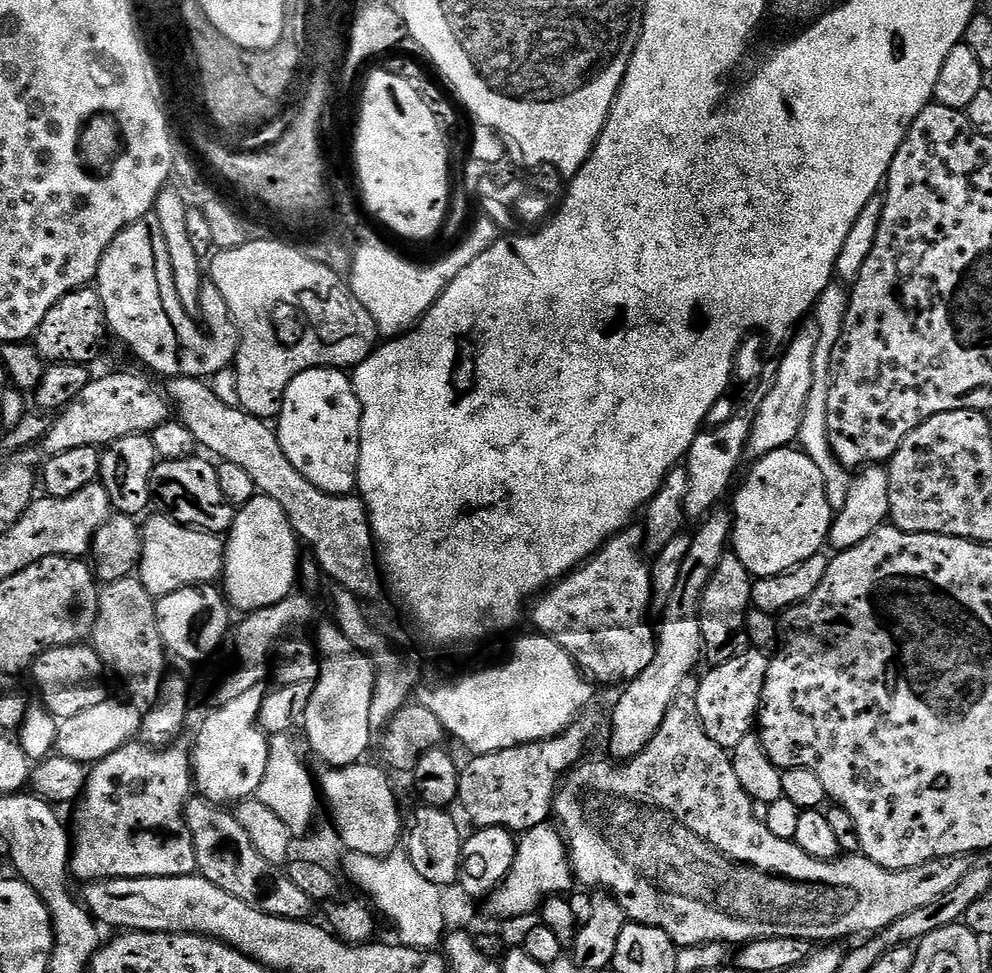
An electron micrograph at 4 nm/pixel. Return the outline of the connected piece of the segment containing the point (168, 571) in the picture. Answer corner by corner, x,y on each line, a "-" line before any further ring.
167,514
159,515
149,515
149,520
142,524
144,553
140,556
138,578
148,593
159,598
186,586
219,581
224,570
225,541
215,532
188,528

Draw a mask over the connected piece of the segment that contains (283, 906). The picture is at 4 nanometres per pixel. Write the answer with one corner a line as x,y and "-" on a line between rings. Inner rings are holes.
193,798
184,805
184,825
188,827
194,844
196,872
199,875
226,890
226,894
234,894
234,898
242,898
242,902
271,916
287,920
308,920
311,917
314,909
311,897
298,890
288,875
252,848
250,838
231,811
210,804
203,798

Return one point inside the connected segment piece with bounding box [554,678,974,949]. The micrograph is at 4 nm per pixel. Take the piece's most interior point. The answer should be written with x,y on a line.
671,836

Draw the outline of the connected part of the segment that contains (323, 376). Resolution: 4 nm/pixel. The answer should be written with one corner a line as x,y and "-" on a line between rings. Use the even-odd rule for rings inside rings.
311,368
284,391
284,401
280,403
280,414
274,424
276,437
282,446
282,454
290,458
290,466
302,474
318,490
331,496
347,496
357,491
356,475
360,465
360,403
356,397
356,388
353,386
347,371
338,368

